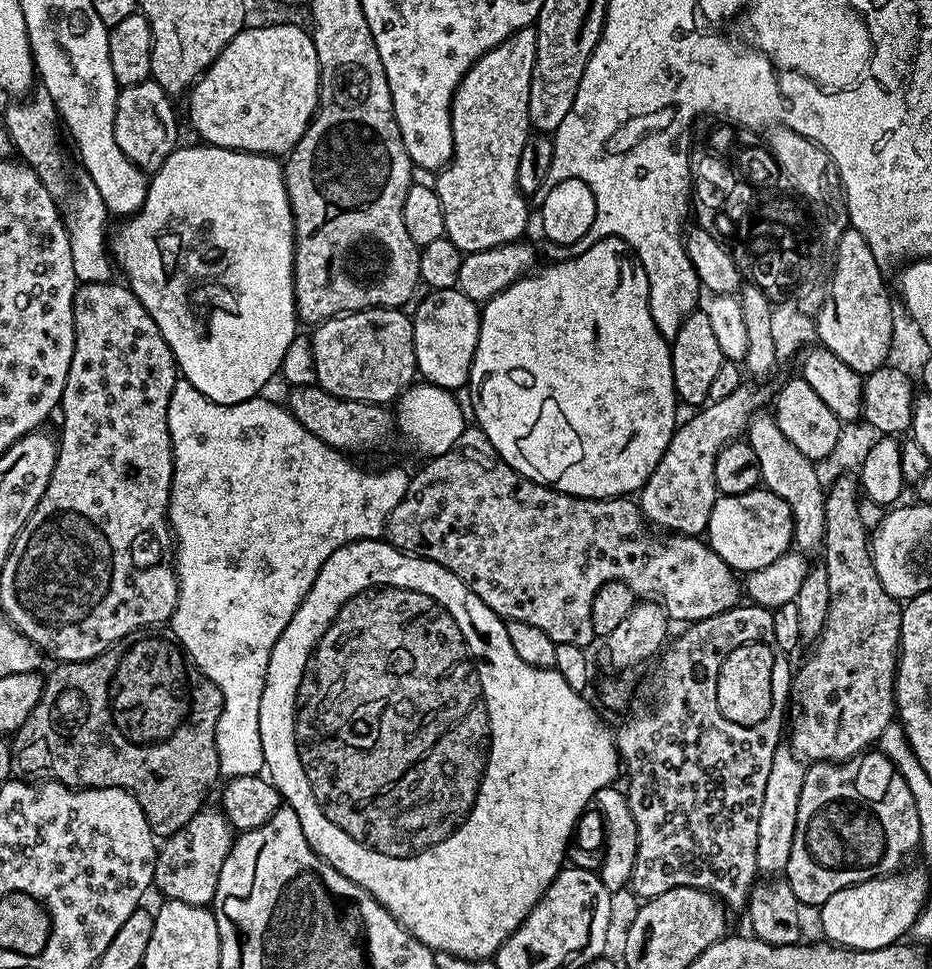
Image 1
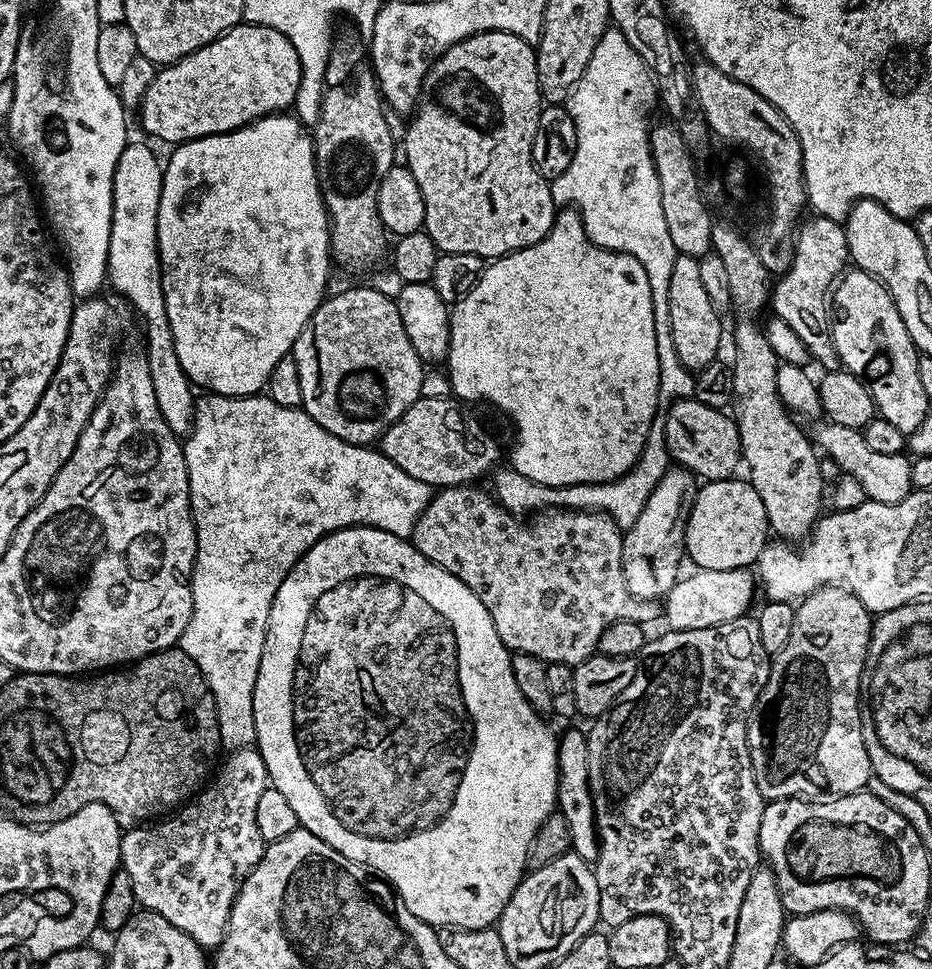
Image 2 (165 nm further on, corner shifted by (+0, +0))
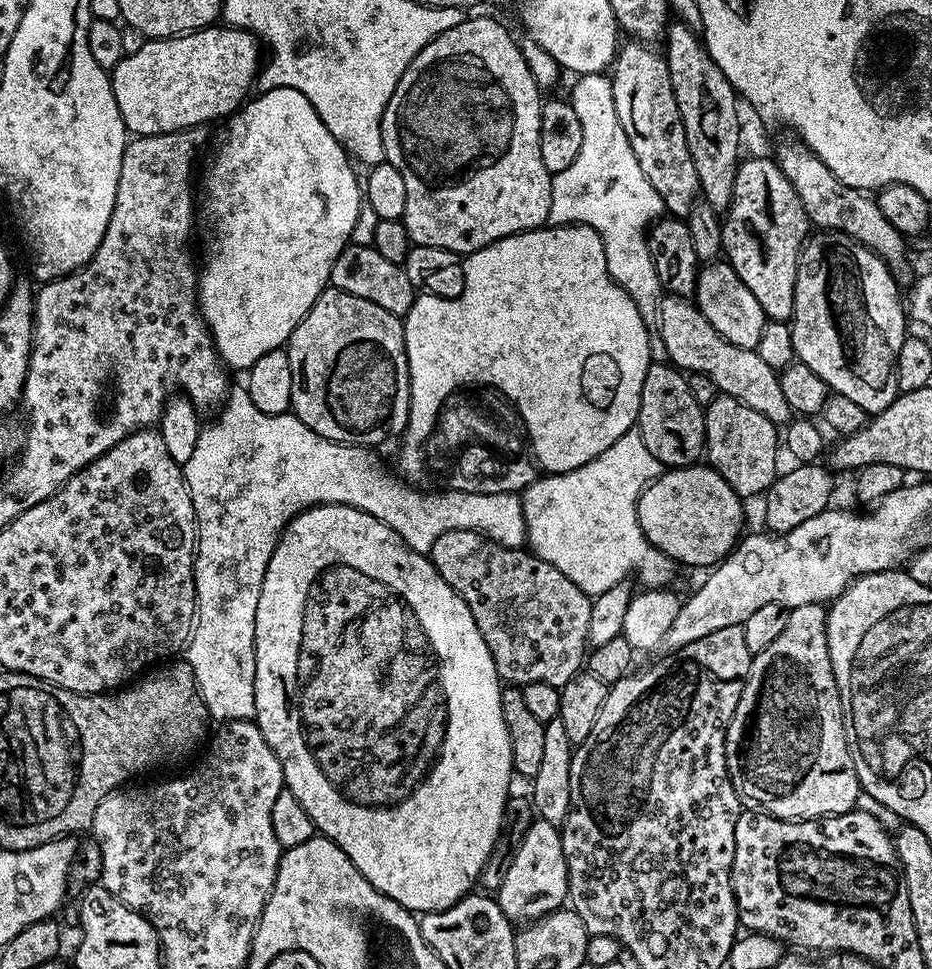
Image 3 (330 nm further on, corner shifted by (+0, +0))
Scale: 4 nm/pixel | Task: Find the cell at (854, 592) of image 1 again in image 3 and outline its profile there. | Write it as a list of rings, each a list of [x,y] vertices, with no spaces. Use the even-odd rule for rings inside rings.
[[[807,604],[791,609],[782,635],[776,641],[770,642],[770,646],[766,646],[766,650],[753,655],[748,677],[744,679],[742,698],[738,698],[738,706],[734,706],[734,714],[730,718],[728,728],[724,731],[724,745],[726,746],[728,777],[734,790],[740,795],[741,801],[748,803],[749,800],[752,803],[749,805],[755,806],[761,812],[768,813],[769,816],[777,816],[780,820],[819,820],[822,816],[837,816],[856,808],[856,799],[862,789],[858,782],[858,774],[854,770],[854,758],[850,758],[840,691],[838,690],[838,682],[834,678],[834,670],[830,666],[828,613],[824,604]]]

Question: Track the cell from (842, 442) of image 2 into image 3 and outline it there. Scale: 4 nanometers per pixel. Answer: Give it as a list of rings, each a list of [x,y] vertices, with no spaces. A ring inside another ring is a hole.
[[[668,294],[660,302],[660,331],[658,333],[666,346],[668,360],[685,373],[701,372],[714,382],[717,393],[732,396],[738,402],[745,403],[758,410],[774,425],[787,425],[793,410],[782,394],[777,369],[766,366],[762,358],[751,348],[734,346],[726,342],[710,322],[696,307],[691,299]]]

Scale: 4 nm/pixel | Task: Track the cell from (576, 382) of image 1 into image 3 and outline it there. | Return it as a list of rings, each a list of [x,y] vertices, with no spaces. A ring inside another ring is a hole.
[[[558,224],[535,228],[529,232],[519,232],[513,236],[502,238],[477,252],[467,253],[462,260],[464,266],[464,292],[453,300],[441,296],[427,294],[417,295],[416,301],[404,317],[404,341],[406,342],[406,358],[410,374],[410,406],[408,407],[408,427],[402,433],[404,445],[400,448],[399,471],[405,477],[412,478],[416,471],[421,471],[419,447],[425,441],[425,435],[432,426],[432,412],[436,412],[436,404],[444,397],[444,392],[452,388],[454,382],[460,380],[492,380],[504,387],[504,392],[512,395],[512,400],[520,404],[520,412],[524,412],[524,420],[528,420],[528,428],[532,428],[534,447],[538,450],[536,460],[545,473],[563,473],[585,466],[592,459],[598,458],[604,450],[626,434],[631,428],[637,427],[636,419],[640,413],[642,398],[642,382],[646,382],[646,370],[654,361],[652,347],[648,341],[648,327],[644,325],[638,306],[634,306],[634,298],[622,290],[618,282],[608,273],[606,266],[606,250],[602,246],[602,238],[590,226],[585,224]]]

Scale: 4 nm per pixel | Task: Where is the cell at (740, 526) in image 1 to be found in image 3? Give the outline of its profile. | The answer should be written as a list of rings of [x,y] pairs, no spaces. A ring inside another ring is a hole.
[[[689,466],[664,470],[641,494],[637,504],[638,522],[646,539],[658,550],[676,560],[678,565],[689,564],[692,568],[711,569],[726,559],[741,539],[744,528],[745,501],[741,499],[722,474],[711,466]]]

